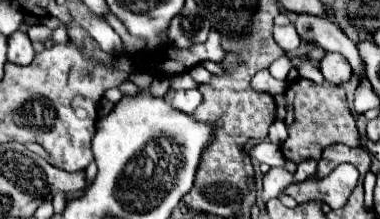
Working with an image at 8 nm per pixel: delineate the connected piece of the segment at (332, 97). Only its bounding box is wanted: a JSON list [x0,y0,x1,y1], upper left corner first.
[281,79,361,163]

